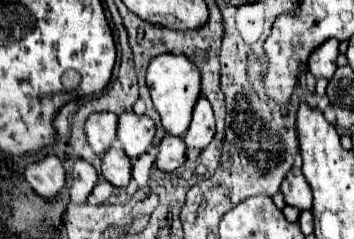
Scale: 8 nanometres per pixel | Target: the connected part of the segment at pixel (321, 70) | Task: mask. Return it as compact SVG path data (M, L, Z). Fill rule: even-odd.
M328 39L328 43L322 43L316 51L312 51L308 59L308 67L314 73L314 77L326 77L330 79L336 71L336 57L338 57L338 39Z

